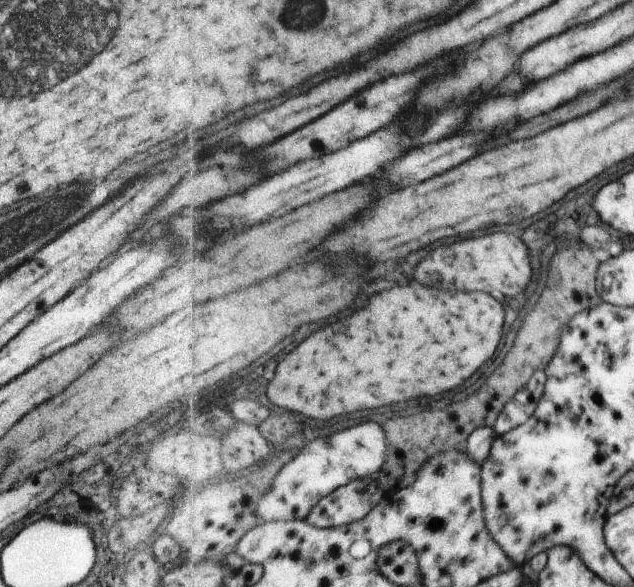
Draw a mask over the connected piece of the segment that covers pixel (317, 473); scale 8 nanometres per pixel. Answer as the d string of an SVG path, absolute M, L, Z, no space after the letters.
M367 421L321 438L315 438L278 475L272 488L259 500L260 523L305 520L315 505L348 483L375 476L385 465L389 451L389 436L379 423Z

